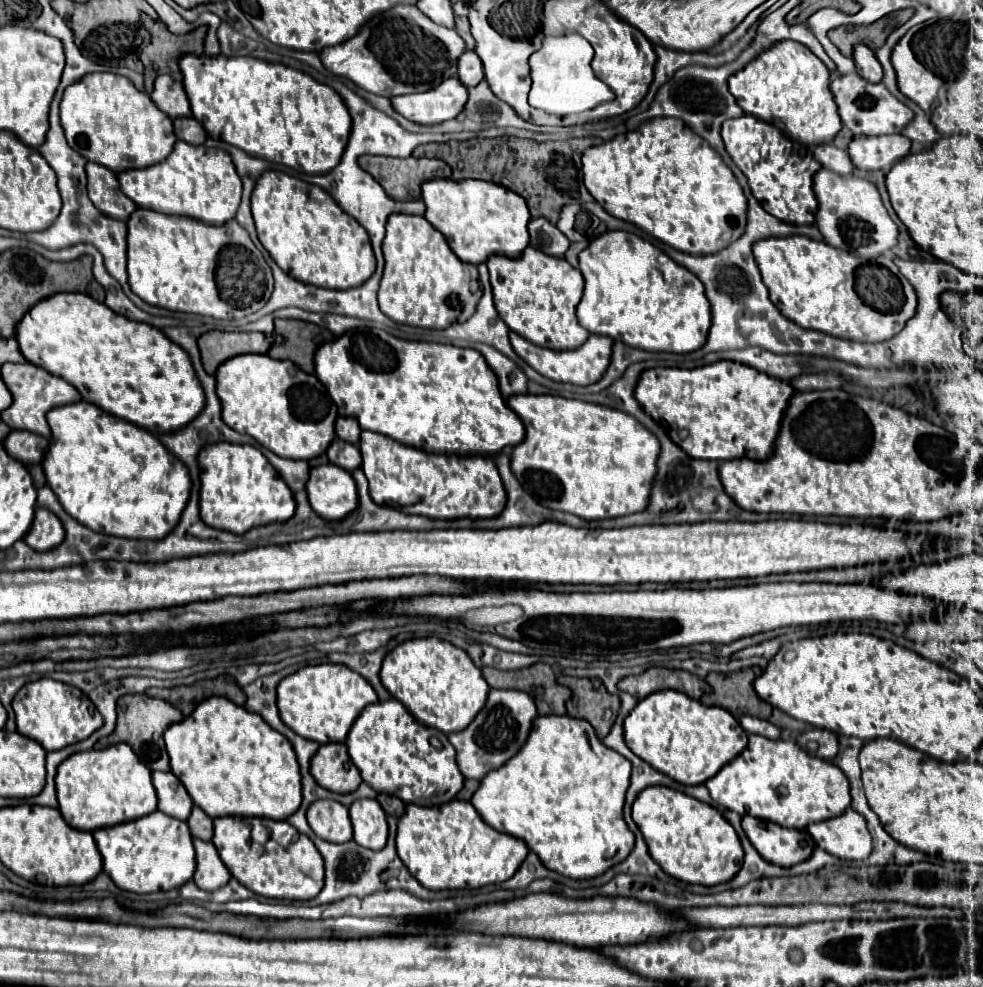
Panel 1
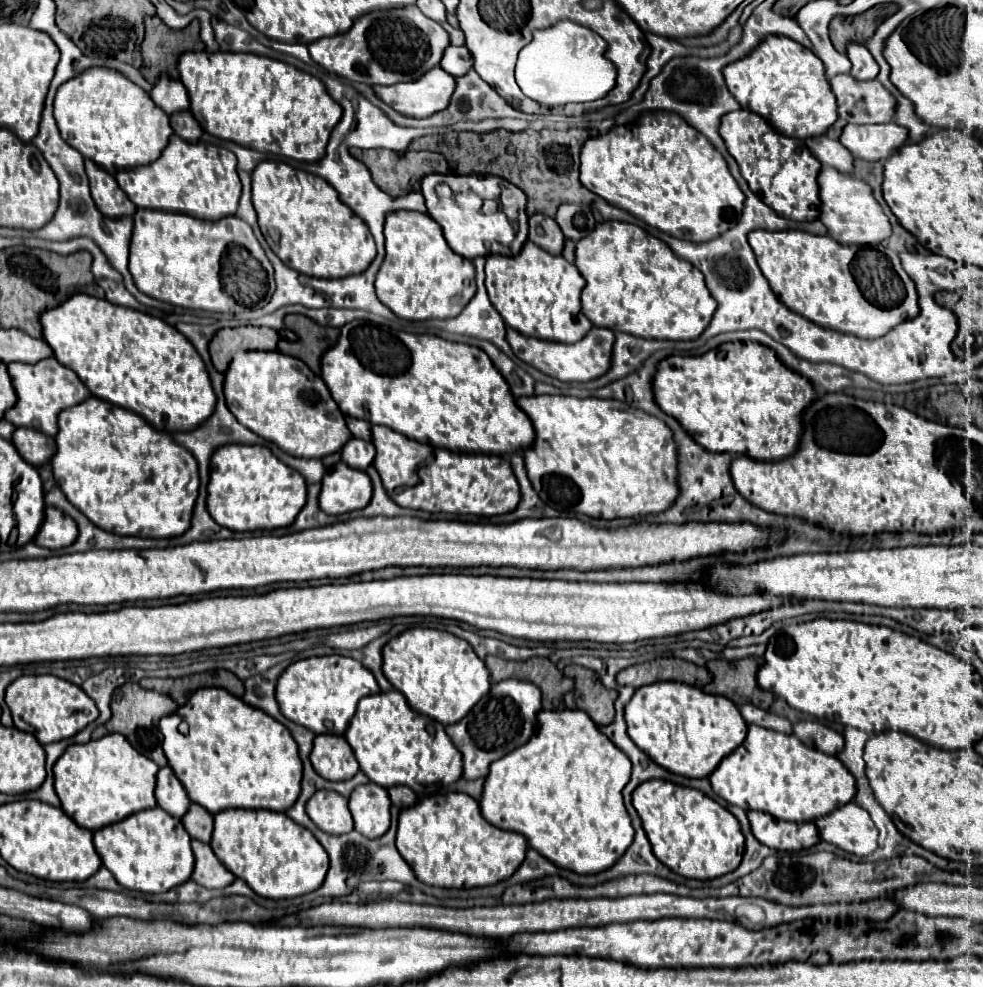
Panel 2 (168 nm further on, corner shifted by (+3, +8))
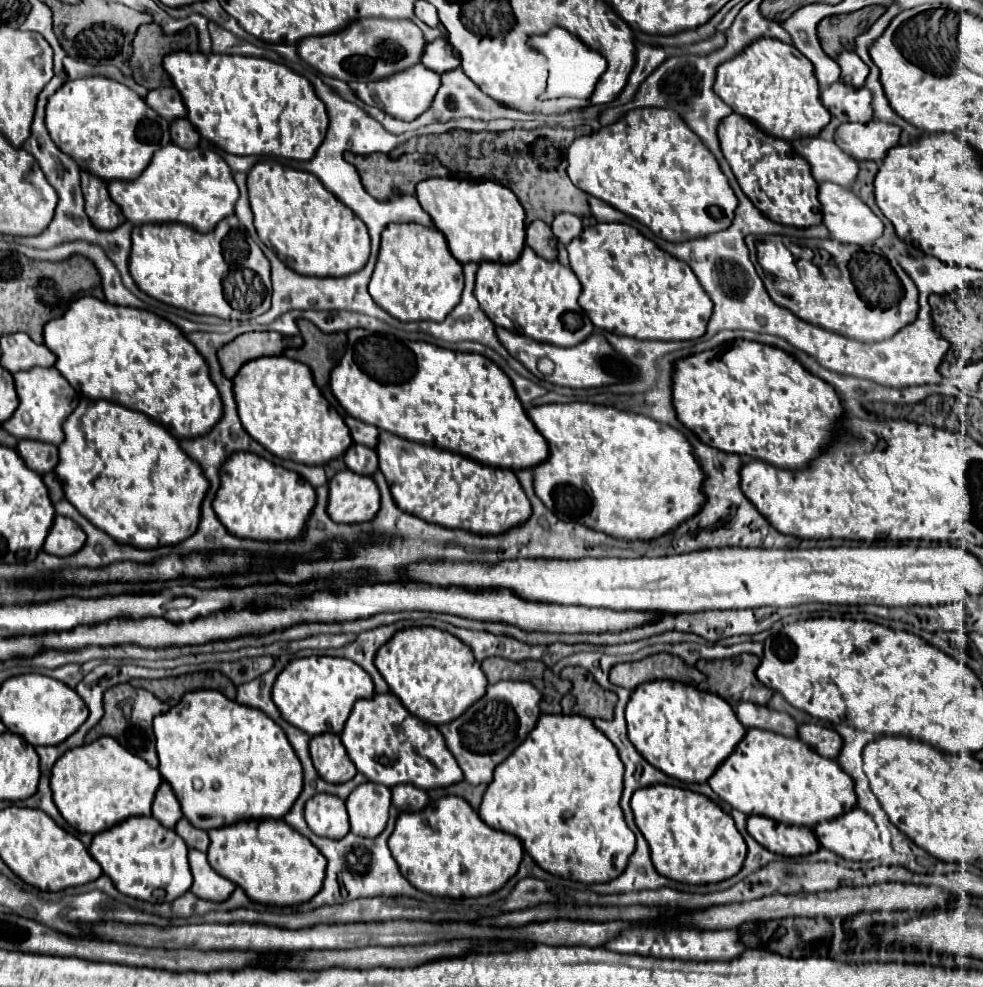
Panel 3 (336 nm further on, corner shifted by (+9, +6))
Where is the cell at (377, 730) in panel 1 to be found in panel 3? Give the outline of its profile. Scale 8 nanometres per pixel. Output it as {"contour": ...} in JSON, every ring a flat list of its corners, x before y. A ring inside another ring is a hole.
{"contour":[[393,693,359,699,345,723,341,741,357,771,371,783,385,787,409,783,427,791,449,787,463,779,455,757,449,753,445,739,441,737,441,731,435,725,413,717]]}

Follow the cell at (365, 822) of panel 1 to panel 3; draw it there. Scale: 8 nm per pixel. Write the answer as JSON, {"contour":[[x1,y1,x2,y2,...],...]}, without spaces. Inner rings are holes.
{"contour":[[367,781,353,789,345,805,351,821,351,831,361,837,377,837,387,825,391,791,385,785]]}

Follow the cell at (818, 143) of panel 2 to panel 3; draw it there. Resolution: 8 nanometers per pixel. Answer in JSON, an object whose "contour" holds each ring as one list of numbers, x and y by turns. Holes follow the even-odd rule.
{"contour":[[807,137,793,141,793,147,805,161,809,161,813,169,813,177,817,183,833,181,837,185,851,185,857,177,857,161,843,153,833,141,825,141,821,137]]}

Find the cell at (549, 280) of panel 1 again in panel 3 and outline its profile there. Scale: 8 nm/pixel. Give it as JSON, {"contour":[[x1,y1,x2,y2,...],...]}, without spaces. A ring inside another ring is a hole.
{"contour":[[529,247,513,263,481,263,475,283,475,297,497,327,559,347,573,347,595,329,577,303,579,293,581,283,569,267,563,267,559,261,547,261]]}

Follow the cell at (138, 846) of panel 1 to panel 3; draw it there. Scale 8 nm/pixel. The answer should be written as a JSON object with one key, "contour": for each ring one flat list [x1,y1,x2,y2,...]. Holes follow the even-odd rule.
{"contour":[[129,817,119,825,97,833,89,853,111,877,117,891,143,901,173,901,191,887,191,869,187,863,187,845,175,829,163,827,155,817]]}

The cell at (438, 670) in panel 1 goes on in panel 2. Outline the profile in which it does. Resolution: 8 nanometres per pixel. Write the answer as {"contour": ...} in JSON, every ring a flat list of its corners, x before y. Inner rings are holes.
{"contour":[[407,629,401,635,393,637,385,647,383,647,383,673,387,677,387,681,405,695,407,703,419,711,421,715,427,715,443,725,451,725,457,723,459,719,463,719,469,709,491,689,491,681,489,681,489,671,485,667,485,663,475,655,473,647,455,637,453,633,447,631,439,631,439,629]]}

